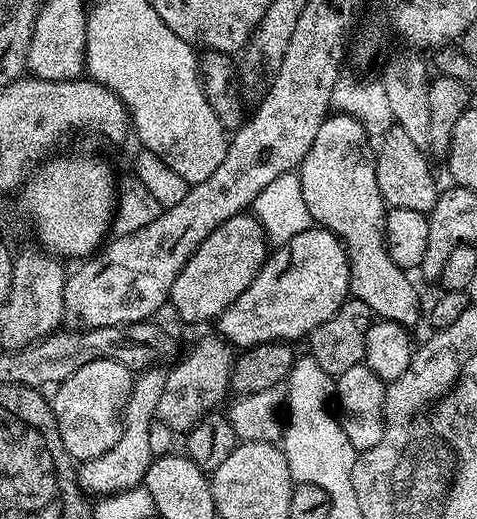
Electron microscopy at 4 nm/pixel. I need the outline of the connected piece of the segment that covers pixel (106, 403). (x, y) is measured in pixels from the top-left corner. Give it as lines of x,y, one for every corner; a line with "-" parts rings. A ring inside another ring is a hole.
92,360
92,364
84,364
84,368
72,372
68,380
57,383
52,405
60,440
64,440
64,448
71,458
79,463
90,462
104,456
120,440
134,379
132,371
116,360

